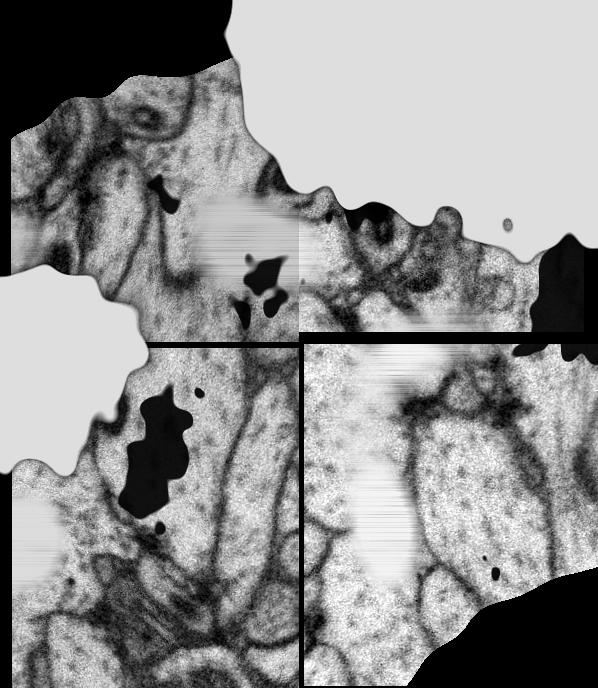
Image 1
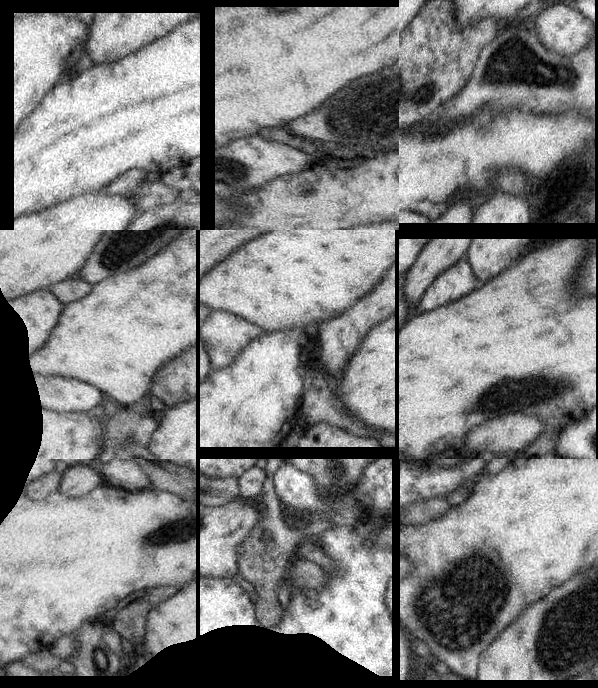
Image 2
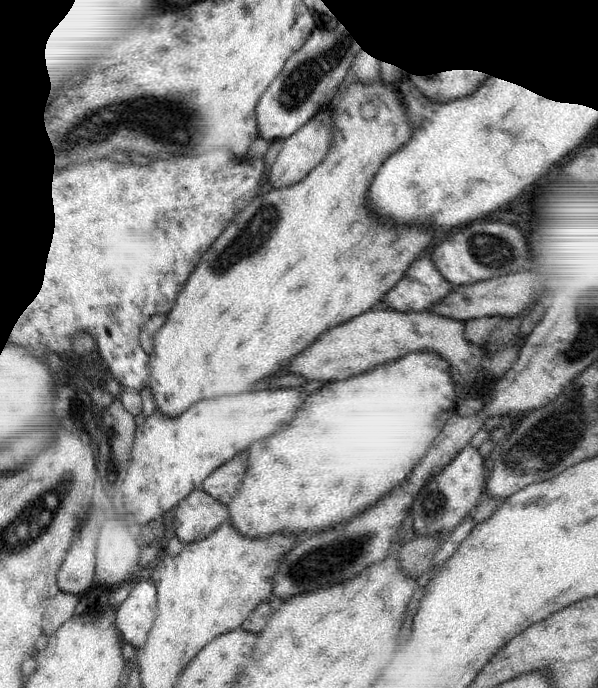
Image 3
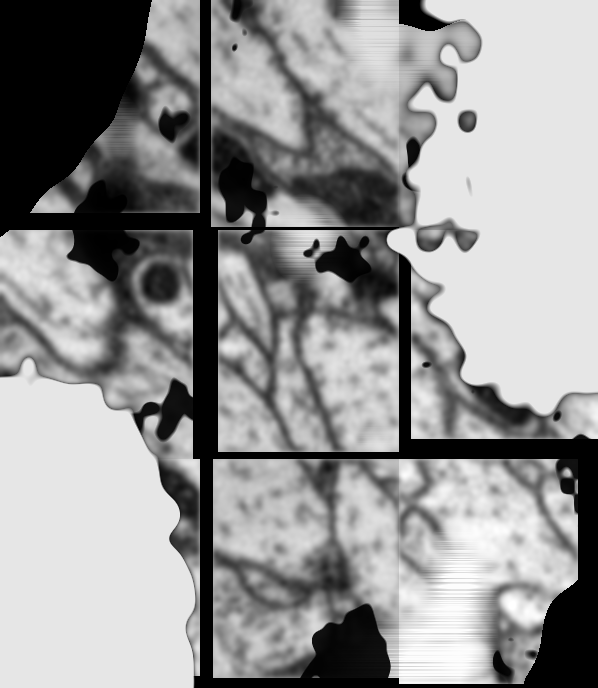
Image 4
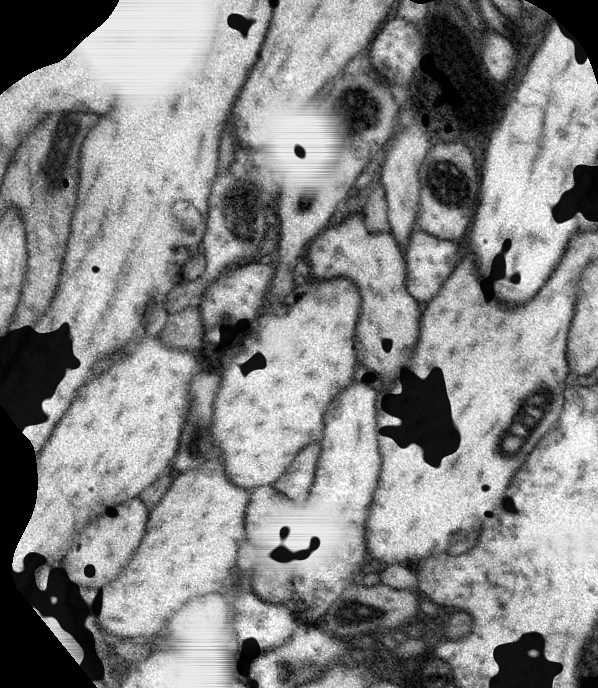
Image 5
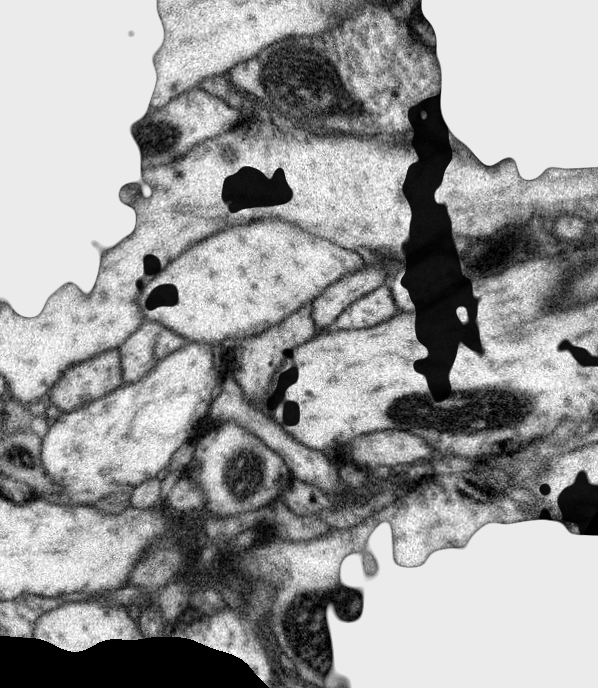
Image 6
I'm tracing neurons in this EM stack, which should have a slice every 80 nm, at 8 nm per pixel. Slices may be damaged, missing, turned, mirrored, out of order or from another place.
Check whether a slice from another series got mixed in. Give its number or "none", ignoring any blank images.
none

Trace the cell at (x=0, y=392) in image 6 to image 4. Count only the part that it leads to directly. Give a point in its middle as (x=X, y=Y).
(x=527, y=609)

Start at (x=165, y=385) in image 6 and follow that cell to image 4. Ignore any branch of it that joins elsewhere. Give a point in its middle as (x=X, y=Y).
(x=398, y=578)

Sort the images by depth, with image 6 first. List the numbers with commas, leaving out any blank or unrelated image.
6, 2, 4, 3, 5, 1

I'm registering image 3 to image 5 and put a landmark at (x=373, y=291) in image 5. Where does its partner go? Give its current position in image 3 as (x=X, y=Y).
(x=422, y=346)

